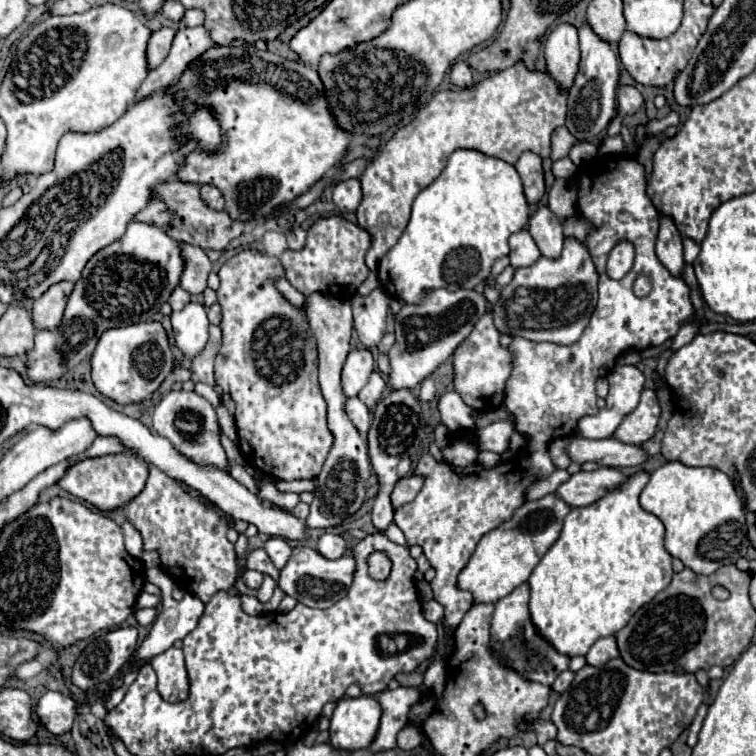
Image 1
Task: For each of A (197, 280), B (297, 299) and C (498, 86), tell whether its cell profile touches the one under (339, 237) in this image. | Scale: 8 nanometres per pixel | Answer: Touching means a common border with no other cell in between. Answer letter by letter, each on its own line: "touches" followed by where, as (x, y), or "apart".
A: apart
B: touches (295, 287)
C: touches (369, 246)

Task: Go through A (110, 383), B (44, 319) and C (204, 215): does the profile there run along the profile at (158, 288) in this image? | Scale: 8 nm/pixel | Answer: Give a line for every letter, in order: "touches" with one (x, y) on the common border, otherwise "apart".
A: touches (116, 327)
B: touches (62, 315)
C: touches (171, 236)

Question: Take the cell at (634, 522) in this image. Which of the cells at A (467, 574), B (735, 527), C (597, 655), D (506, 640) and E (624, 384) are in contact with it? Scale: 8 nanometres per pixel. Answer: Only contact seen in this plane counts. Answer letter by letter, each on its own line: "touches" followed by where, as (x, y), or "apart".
A: touches (550, 547)
B: touches (656, 516)
C: touches (597, 640)
D: touches (536, 629)
E: apart

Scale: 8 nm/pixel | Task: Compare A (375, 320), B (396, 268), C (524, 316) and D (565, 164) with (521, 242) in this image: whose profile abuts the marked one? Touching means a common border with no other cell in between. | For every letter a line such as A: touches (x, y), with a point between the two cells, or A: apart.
A: apart
B: touches (509, 238)
C: touches (528, 265)
D: apart

